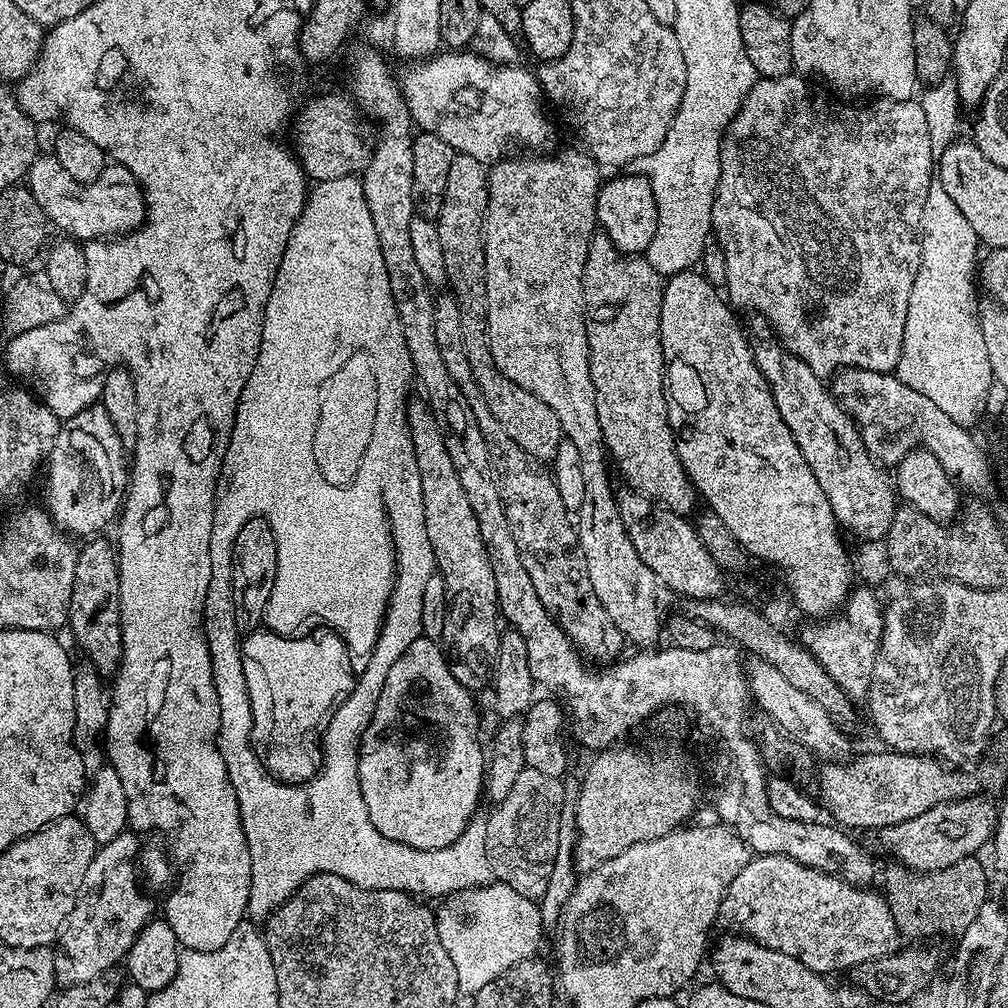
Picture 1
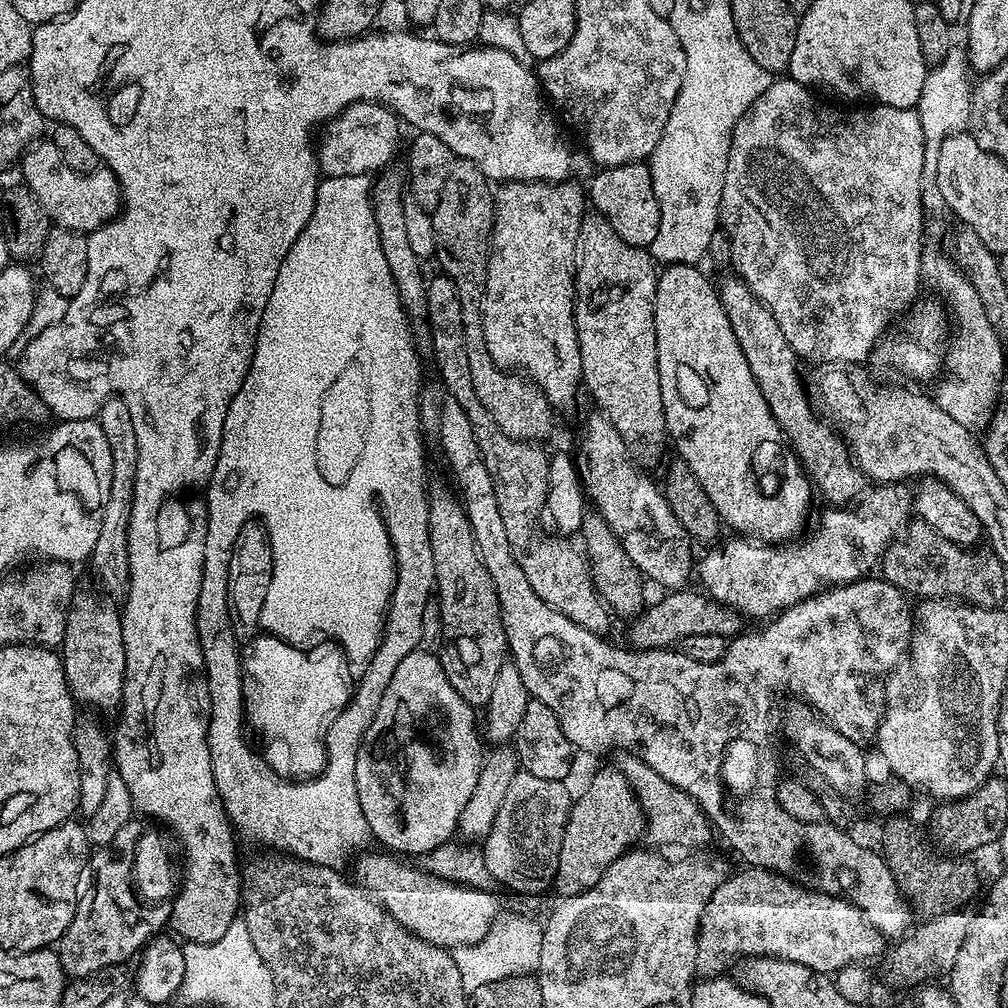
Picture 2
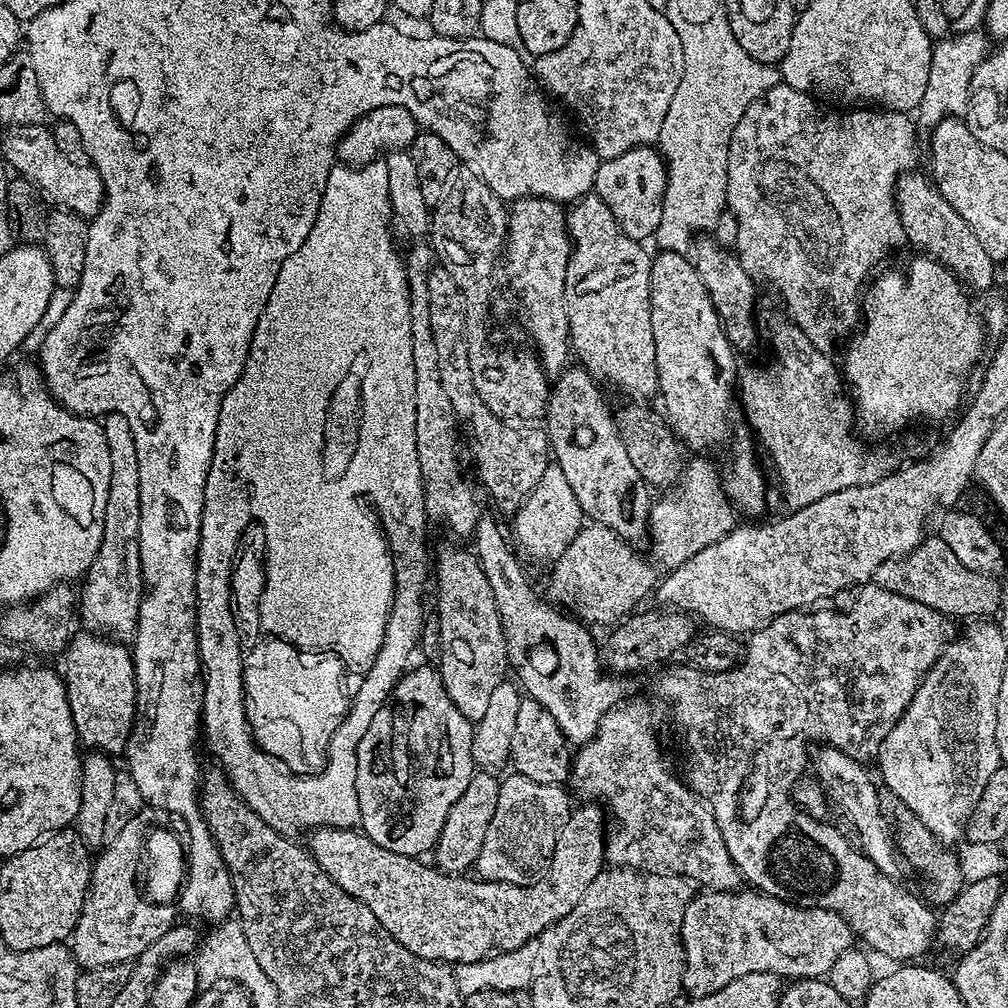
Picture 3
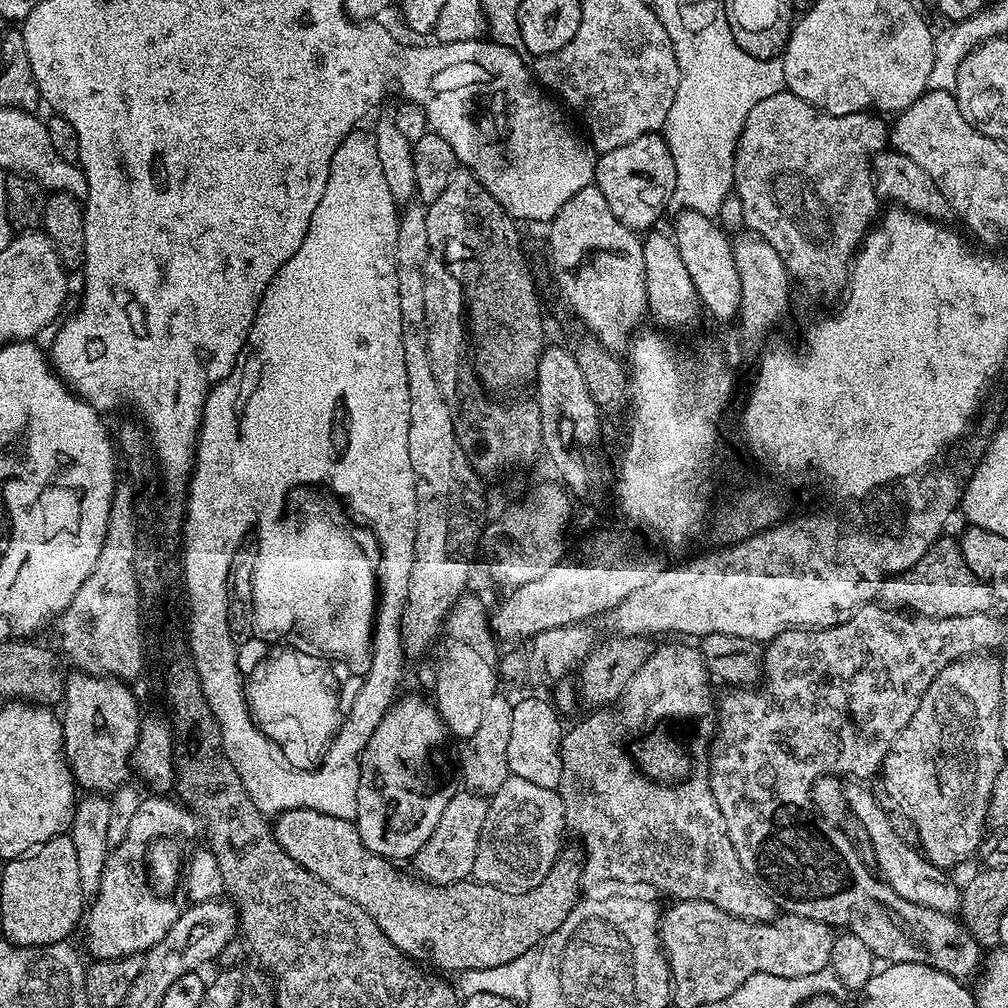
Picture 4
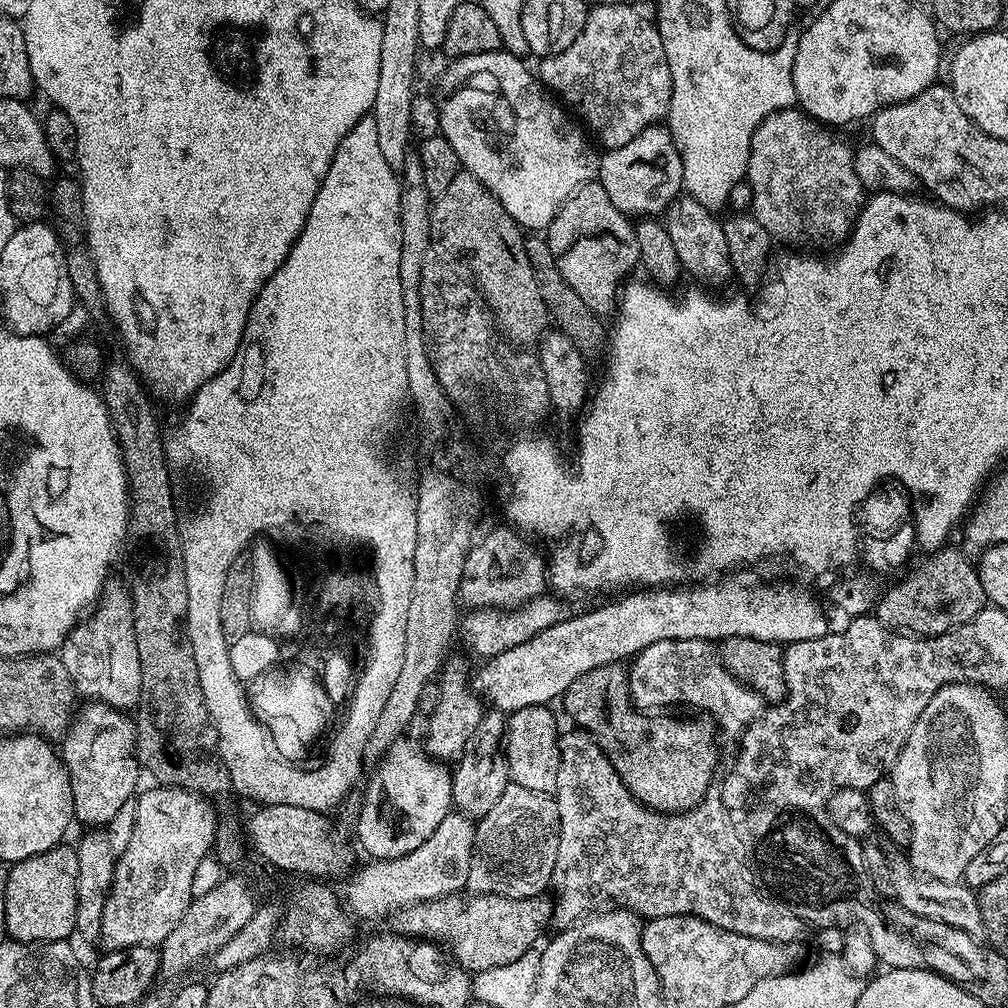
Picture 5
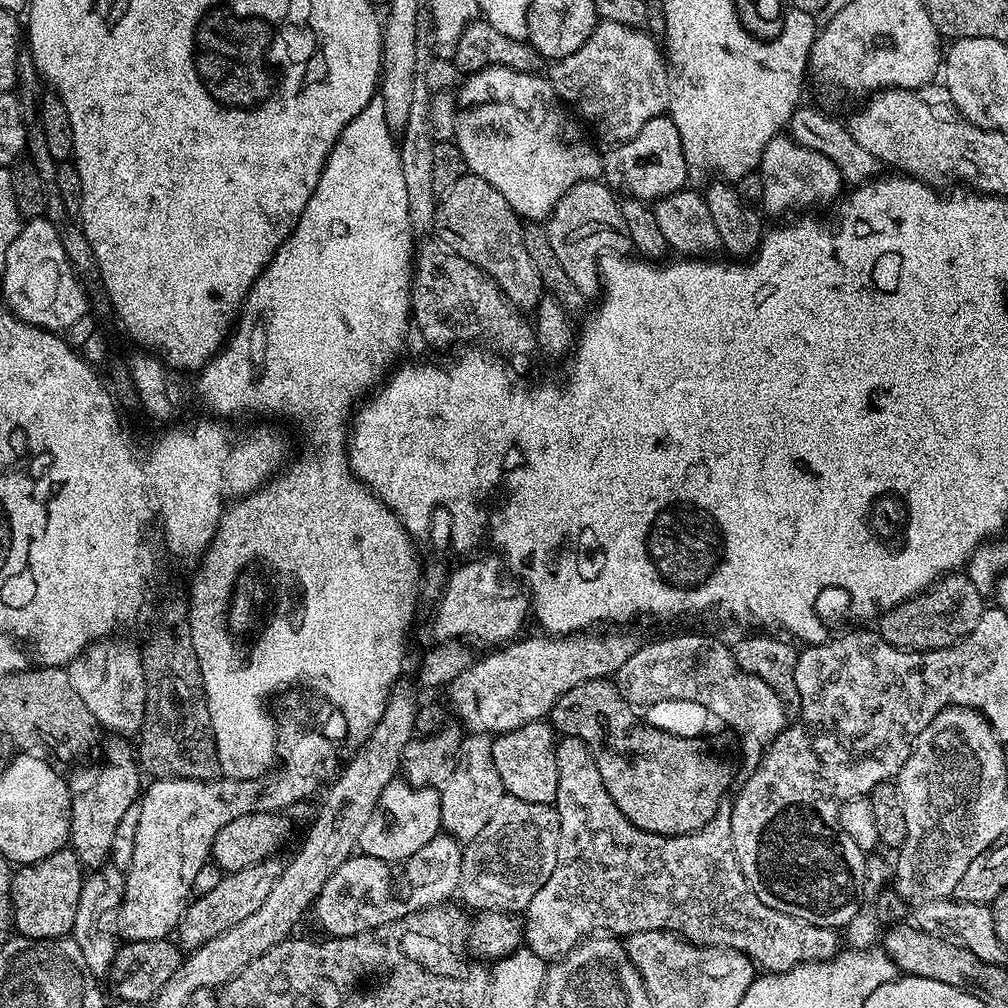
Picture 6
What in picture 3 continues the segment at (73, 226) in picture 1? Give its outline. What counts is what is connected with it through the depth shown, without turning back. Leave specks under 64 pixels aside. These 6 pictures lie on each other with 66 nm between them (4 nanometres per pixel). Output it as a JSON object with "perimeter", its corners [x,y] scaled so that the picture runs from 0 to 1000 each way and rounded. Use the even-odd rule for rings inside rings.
{"perimeter":[[[20,125],[4,139],[3,162],[17,176],[36,184],[53,203],[62,205],[84,216],[96,214],[103,202],[103,182],[99,170],[90,162],[74,163],[58,149],[54,141],[52,127],[48,125]]]}

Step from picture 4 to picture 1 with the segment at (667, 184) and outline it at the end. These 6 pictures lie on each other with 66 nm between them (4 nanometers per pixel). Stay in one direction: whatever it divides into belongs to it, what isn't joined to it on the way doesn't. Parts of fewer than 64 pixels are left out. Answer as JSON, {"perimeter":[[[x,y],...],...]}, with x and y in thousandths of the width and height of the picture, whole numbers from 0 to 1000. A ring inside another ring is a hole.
{"perimeter":[[[611,173],[608,179],[600,178],[595,185],[595,191],[593,192],[593,204],[591,205],[591,220],[592,223],[597,227],[598,233],[605,236],[605,240],[609,240],[609,244],[615,250],[619,250],[622,254],[633,254],[642,251],[647,246],[649,240],[649,232],[653,228],[653,204],[649,200],[649,190],[645,188],[645,181],[643,176],[638,173],[632,173],[632,175],[615,175],[619,173]]]}

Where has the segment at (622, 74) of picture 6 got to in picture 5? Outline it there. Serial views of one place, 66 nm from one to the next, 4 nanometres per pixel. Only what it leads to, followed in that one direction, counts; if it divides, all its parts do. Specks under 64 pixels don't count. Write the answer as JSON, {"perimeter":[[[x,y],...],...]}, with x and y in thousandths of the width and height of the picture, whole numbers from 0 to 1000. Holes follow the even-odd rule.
{"perimeter":[[[595,4],[592,8],[591,5],[584,7],[577,34],[573,34],[573,38],[569,38],[569,42],[565,42],[562,50],[539,57],[535,63],[534,78],[537,84],[551,92],[568,112],[571,110],[576,115],[574,118],[578,126],[588,136],[591,134],[599,142],[600,148],[621,145],[625,137],[637,133],[637,129],[641,129],[646,123],[656,122],[663,114],[667,78],[655,30],[644,17],[642,20],[633,9],[626,8],[623,4]]]}

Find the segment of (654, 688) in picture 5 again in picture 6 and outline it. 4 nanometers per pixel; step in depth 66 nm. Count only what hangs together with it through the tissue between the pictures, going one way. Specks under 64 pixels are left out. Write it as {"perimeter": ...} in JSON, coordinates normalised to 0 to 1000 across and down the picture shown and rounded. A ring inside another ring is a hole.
{"perimeter":[[[683,627],[680,631],[663,631],[660,635],[651,635],[648,639],[636,638],[621,658],[611,667],[609,678],[618,691],[622,687],[635,693],[655,694],[655,690],[683,690],[683,694],[698,694],[698,698],[706,698],[714,710],[734,710],[734,722],[738,722],[738,730],[742,730],[742,743],[746,746],[746,754],[754,754],[763,738],[770,733],[773,726],[778,725],[780,699],[756,673],[748,669],[740,669],[736,661],[726,652],[726,644],[720,638],[709,635],[706,631],[693,631],[690,627]]]}

